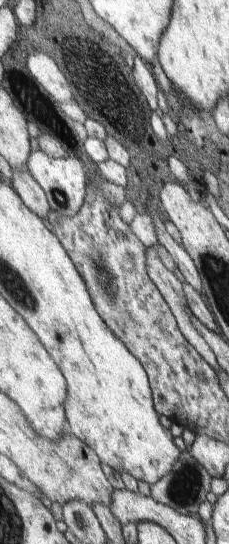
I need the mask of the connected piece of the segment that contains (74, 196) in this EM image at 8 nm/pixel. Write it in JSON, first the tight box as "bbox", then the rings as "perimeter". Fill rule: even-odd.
{"bbox":[29,150,89,217],"perimeter":[[[34,150],[29,158],[29,172],[37,180],[48,197],[51,209],[67,217],[76,216],[84,206],[88,195],[87,173],[89,167],[83,166],[79,158],[66,156],[65,158],[53,158],[45,152]]]}

